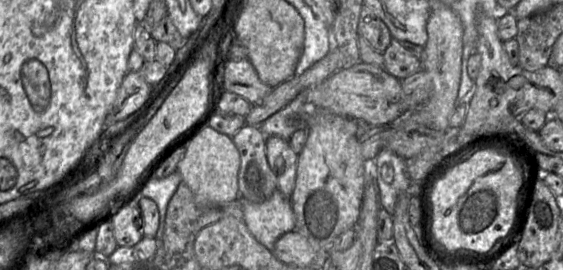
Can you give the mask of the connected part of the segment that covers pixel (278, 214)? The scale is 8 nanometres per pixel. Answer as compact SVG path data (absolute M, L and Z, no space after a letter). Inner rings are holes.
M276 190L272 196L262 202L253 203L241 198L244 221L255 239L273 252L275 242L285 233L294 231L296 226L295 215L291 199Z

